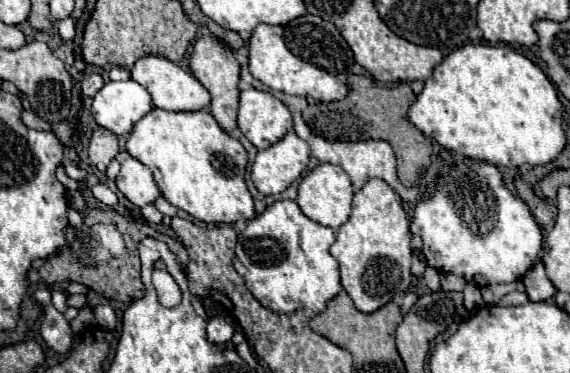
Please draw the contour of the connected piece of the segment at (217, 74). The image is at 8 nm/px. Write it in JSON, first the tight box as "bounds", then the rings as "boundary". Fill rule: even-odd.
{"bounds":[191,36,241,132],"boundary":[[[199,36],[195,46],[193,46],[193,54],[191,54],[191,72],[195,74],[195,78],[209,90],[211,94],[211,106],[209,112],[213,114],[213,118],[219,122],[219,126],[225,132],[231,132],[237,128],[237,108],[239,108],[239,72],[241,66],[235,60],[231,48],[221,42],[215,36]]]}

